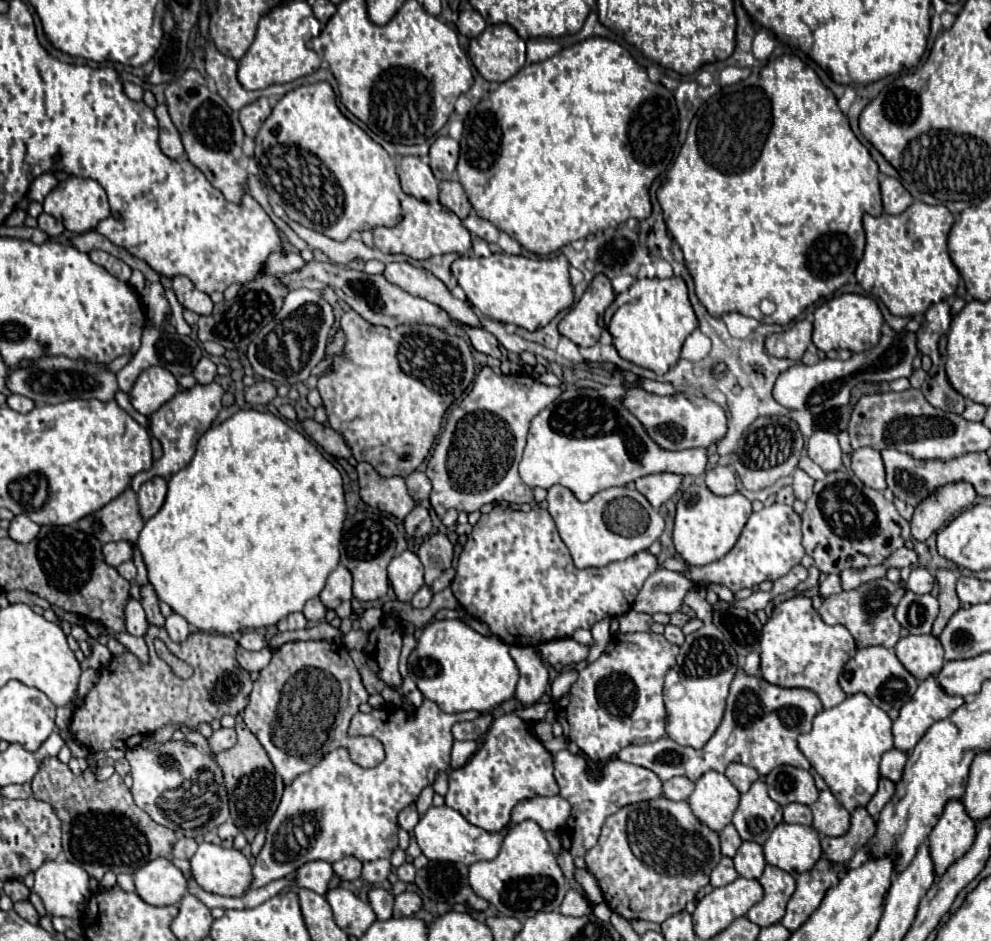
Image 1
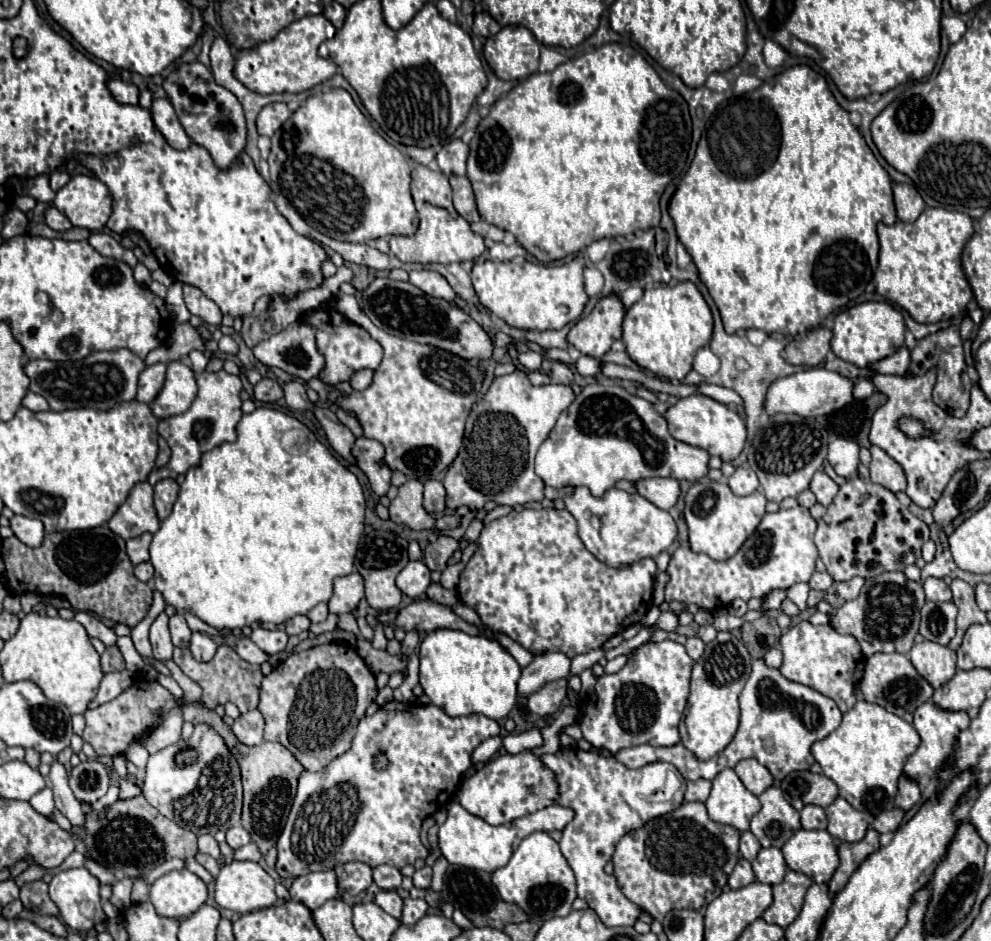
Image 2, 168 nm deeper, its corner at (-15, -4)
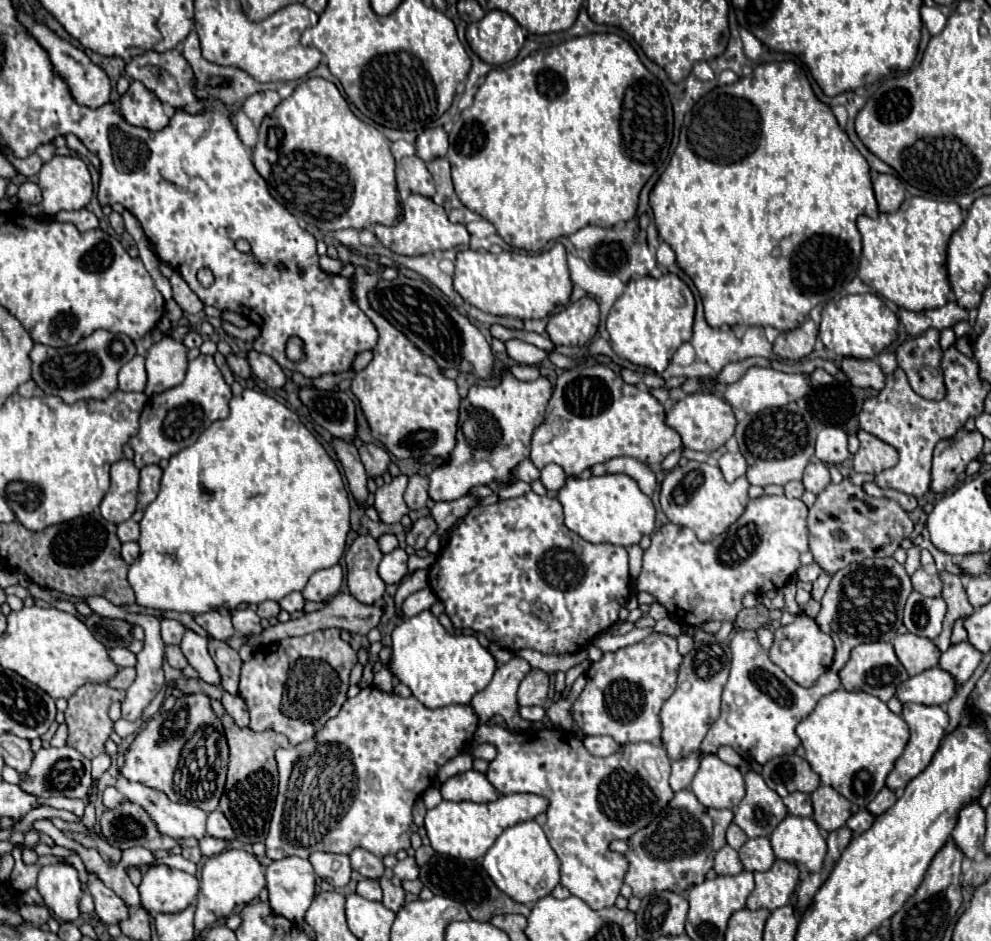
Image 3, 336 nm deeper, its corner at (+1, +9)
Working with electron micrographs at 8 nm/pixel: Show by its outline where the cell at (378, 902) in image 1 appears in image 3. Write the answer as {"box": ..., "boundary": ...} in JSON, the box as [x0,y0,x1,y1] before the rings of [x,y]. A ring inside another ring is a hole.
{"box":[356,879,382,901],"boundary":[[[362,879],[362,881],[358,881],[356,893],[362,895],[362,897],[366,897],[366,899],[370,899],[370,901],[382,901],[380,885],[374,879]]]}

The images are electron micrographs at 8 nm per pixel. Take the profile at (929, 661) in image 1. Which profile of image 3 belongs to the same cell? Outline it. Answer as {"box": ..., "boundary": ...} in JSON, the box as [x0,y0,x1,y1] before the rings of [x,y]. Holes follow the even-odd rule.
{"box":[894,633,940,675],"boundary":[[[912,633],[898,635],[894,639],[894,649],[908,675],[918,675],[920,671],[932,669],[938,665],[940,659],[940,651],[930,639]]]}

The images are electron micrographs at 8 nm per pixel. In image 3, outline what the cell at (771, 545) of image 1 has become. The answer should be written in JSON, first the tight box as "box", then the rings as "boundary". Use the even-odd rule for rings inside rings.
{"box":[636,495,808,627],"boundary":[[[762,495],[750,499],[742,517],[728,529],[728,533],[702,543],[692,529],[674,523],[662,525],[652,535],[652,545],[644,551],[642,573],[636,579],[636,591],[646,591],[658,599],[658,603],[668,611],[670,619],[682,625],[698,627],[708,621],[732,621],[742,609],[742,599],[746,593],[764,595],[772,589],[782,589],[798,571],[800,555],[808,551],[808,527],[806,527],[808,507],[802,499],[788,499],[776,495]]]}

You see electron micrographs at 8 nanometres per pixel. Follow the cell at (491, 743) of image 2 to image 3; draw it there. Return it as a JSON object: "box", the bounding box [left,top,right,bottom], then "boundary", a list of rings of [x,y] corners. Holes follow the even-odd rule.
{"box":[474,725,674,909],"boundary":[[[498,725],[478,727],[474,735],[476,743],[490,743],[496,747],[498,755],[490,761],[486,777],[492,787],[500,795],[510,793],[536,793],[548,799],[548,823],[544,825],[544,833],[550,841],[550,847],[562,861],[560,865],[560,883],[570,889],[572,895],[584,899],[584,903],[592,909],[604,909],[614,905],[620,895],[620,887],[624,883],[624,875],[628,871],[628,861],[622,853],[614,853],[610,843],[614,839],[630,839],[636,831],[644,829],[674,797],[674,791],[668,785],[670,775],[670,759],[664,747],[654,743],[628,743],[620,745],[616,753],[610,757],[594,757],[590,755],[582,741],[572,733],[560,729],[542,729],[532,733],[518,733]],[[646,763],[654,763],[654,771],[646,767]]]}

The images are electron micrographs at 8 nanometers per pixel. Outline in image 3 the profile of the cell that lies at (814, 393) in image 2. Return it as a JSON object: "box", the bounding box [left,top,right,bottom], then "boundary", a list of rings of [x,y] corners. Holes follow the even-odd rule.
{"box":[724,367,808,413],"boundary":[[[750,367],[746,371],[746,375],[728,385],[724,391],[724,399],[736,407],[736,409],[744,409],[746,413],[758,413],[762,409],[770,409],[770,407],[784,407],[790,401],[798,401],[800,397],[804,397],[808,393],[808,375],[806,373],[798,373],[798,375],[788,375],[776,369],[764,369],[764,367]]]}

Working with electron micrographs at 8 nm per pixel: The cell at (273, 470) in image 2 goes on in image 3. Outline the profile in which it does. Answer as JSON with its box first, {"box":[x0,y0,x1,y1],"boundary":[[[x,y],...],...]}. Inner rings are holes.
{"box":[128,389,350,615],"boundary":[[[244,389],[242,395],[230,401],[230,415],[226,419],[214,421],[198,437],[194,445],[174,455],[168,467],[164,469],[158,497],[144,509],[144,517],[140,521],[140,539],[138,539],[140,557],[130,565],[128,583],[134,589],[138,605],[158,609],[158,611],[180,611],[180,613],[190,613],[190,615],[198,615],[198,613],[220,609],[220,607],[236,609],[242,603],[258,605],[266,599],[280,601],[284,595],[292,591],[302,591],[314,571],[326,569],[338,563],[338,559],[344,553],[346,535],[350,529],[348,517],[350,517],[350,505],[348,505],[348,493],[342,483],[342,475],[334,459],[322,447],[322,443],[306,429],[306,425],[300,421],[300,417],[294,411],[278,403],[274,397],[254,391],[254,389]]]}

